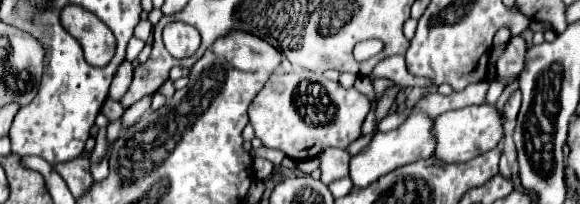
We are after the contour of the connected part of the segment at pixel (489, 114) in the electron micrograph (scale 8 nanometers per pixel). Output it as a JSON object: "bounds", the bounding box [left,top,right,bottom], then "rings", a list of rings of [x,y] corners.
{"bounds":[434,104,504,162],"rings":[[[490,104],[450,110],[436,118],[434,136],[438,142],[436,154],[434,154],[436,158],[440,158],[444,162],[466,162],[466,160],[472,160],[498,146],[500,138],[504,136],[502,114],[496,110],[496,106],[490,106]]]}

